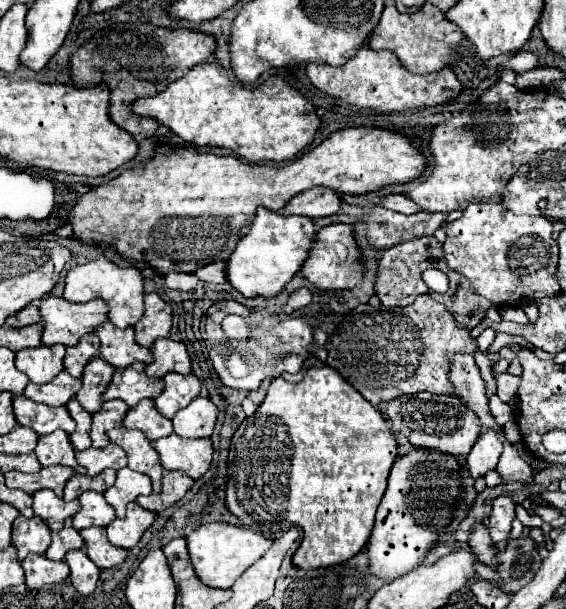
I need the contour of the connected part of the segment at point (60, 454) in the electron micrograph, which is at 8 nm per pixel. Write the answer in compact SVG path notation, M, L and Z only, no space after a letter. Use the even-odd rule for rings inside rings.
M55 430L51 434L39 436L35 456L43 466L63 464L63 466L71 466L77 474L85 472L85 468L81 464L77 464L75 450L73 450L73 446L69 442L67 432L63 432L63 430Z

